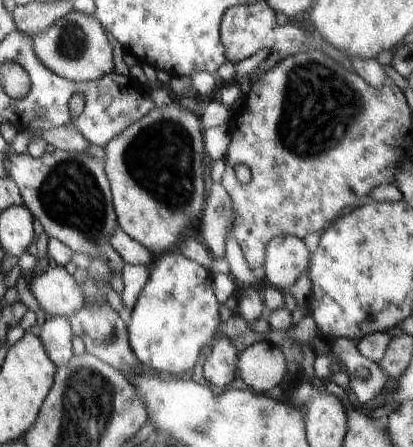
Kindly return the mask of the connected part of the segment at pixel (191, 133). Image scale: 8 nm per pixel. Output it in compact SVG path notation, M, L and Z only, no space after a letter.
M176 100L170 104L170 106L154 107L145 117L138 119L133 122L130 126L127 126L117 137L114 137L104 147L106 156L104 158L104 170L108 177L111 197L113 200L113 207L117 214L117 223L119 228L122 229L133 241L139 242L140 245L147 248L152 256L154 254L166 253L173 250L181 242L182 238L186 238L186 230L190 228L194 219L199 219L203 206L205 205L205 193L204 193L204 181L203 181L203 170L204 170L204 159L205 159L205 144L203 141L202 124L199 117L194 115L190 110L181 106Z

